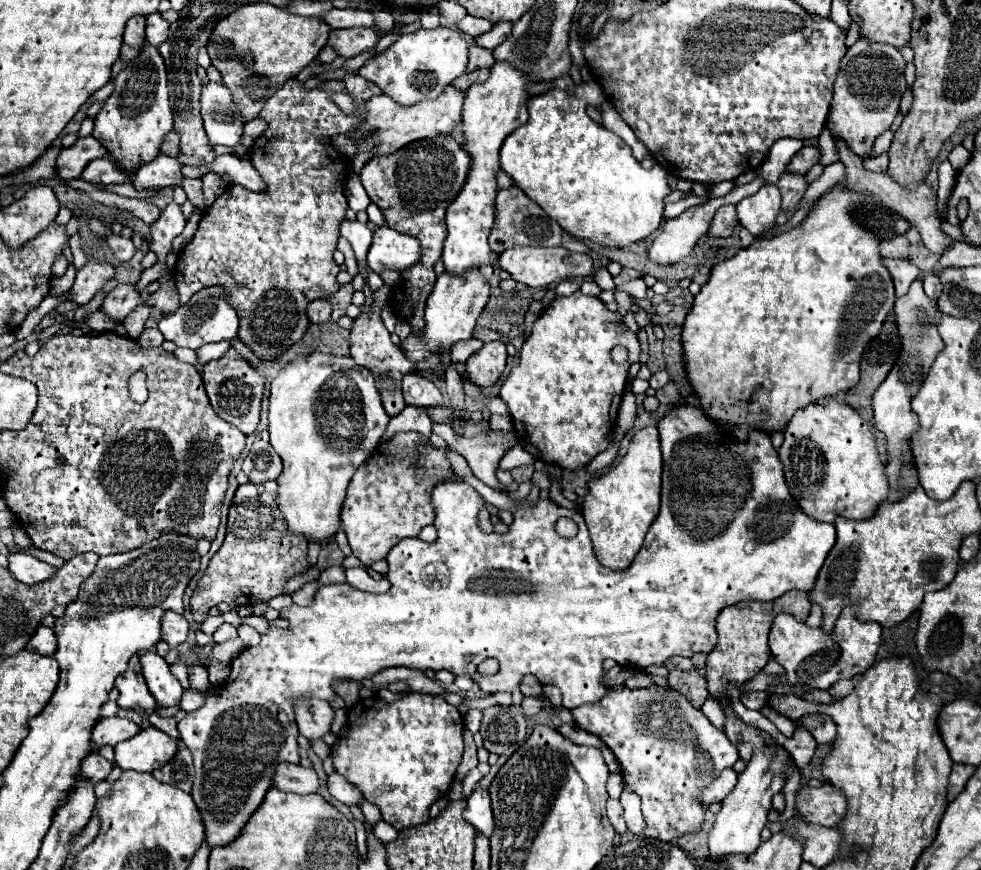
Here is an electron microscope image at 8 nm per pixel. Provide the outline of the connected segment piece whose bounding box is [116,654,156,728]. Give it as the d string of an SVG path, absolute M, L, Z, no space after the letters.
M134 654L130 658L130 664L128 664L128 670L116 678L116 688L120 690L120 698L118 698L118 704L122 708L134 708L134 706L142 706L146 708L146 716L144 716L144 722L142 722L142 728L150 726L148 722L148 714L154 710L156 706L156 700L154 696L150 694L148 686L146 686L146 680L142 676L142 668L140 668L140 662L138 662L138 654Z

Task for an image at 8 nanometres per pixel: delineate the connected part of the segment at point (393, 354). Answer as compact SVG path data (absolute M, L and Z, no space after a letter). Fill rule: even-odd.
M384 286L380 292L374 292L374 306L370 310L370 314L366 316L364 312L360 314L360 318L354 320L354 328L350 330L350 358L370 370L374 374L374 382L376 382L376 388L380 392L380 398L382 398L382 406L384 410L390 414L390 416L396 416L404 410L406 402L402 398L402 378L410 372L414 372L414 364L404 356L404 352L392 344L390 340L390 332L386 330L386 326L382 324L382 318L380 318L380 310L384 308L384 304L388 302L388 292L390 288Z

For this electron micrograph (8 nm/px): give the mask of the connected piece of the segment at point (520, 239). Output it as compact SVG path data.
M518 186L508 188L508 190L498 190L496 198L496 222L490 232L490 248L496 250L498 254L504 250L510 250L514 246L558 246L562 242L564 230L552 222L546 212L530 200Z

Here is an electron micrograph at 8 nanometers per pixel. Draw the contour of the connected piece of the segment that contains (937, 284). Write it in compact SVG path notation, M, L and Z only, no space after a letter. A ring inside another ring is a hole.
M927 273L923 279L923 288L927 296L932 300L937 300L942 291L942 284L935 274Z

